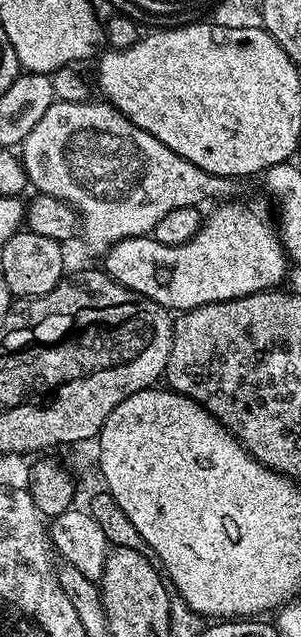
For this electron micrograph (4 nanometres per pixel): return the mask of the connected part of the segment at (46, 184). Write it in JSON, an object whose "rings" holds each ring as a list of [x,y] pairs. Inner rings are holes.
{"rings":[[[55,100],[20,145],[20,157],[29,185],[37,193],[64,200],[75,210],[80,219],[80,238],[86,241],[88,249],[105,252],[125,238],[149,235],[156,224],[160,224],[162,217],[172,212],[172,208],[201,207],[210,190],[218,194],[226,193],[226,196],[233,195],[230,194],[235,186],[233,181],[204,173],[196,168],[196,164],[176,156],[172,148],[160,144],[160,140],[144,132],[144,128],[136,128],[132,120],[125,118],[109,102],[94,101]]]}

